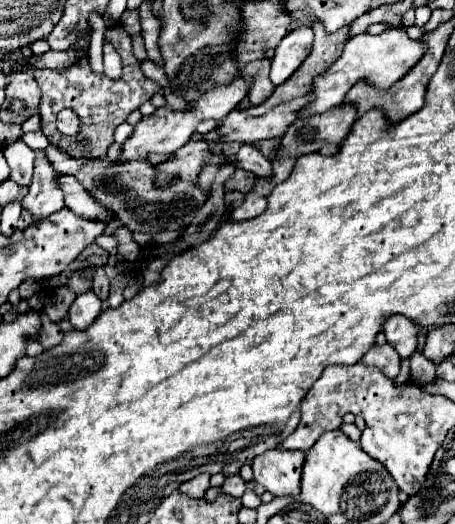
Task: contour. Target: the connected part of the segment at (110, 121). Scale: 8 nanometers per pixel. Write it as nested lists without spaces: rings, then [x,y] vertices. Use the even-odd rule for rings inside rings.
[[[116,25],[112,29],[106,29],[106,37],[114,45],[114,49],[120,53],[124,61],[124,75],[118,81],[108,79],[106,75],[96,75],[90,69],[88,59],[80,59],[74,67],[68,67],[64,71],[38,71],[34,69],[34,77],[38,85],[42,87],[42,103],[40,103],[40,119],[42,119],[42,133],[50,139],[54,147],[58,147],[62,153],[68,153],[76,159],[102,159],[106,157],[108,147],[114,143],[114,129],[126,121],[126,117],[136,111],[142,103],[150,101],[152,95],[160,93],[160,85],[152,79],[148,79],[140,63],[136,61],[132,53],[132,41],[130,35],[124,31],[122,25]],[[62,109],[72,109],[80,117],[80,133],[66,137],[56,129],[56,115]]]

